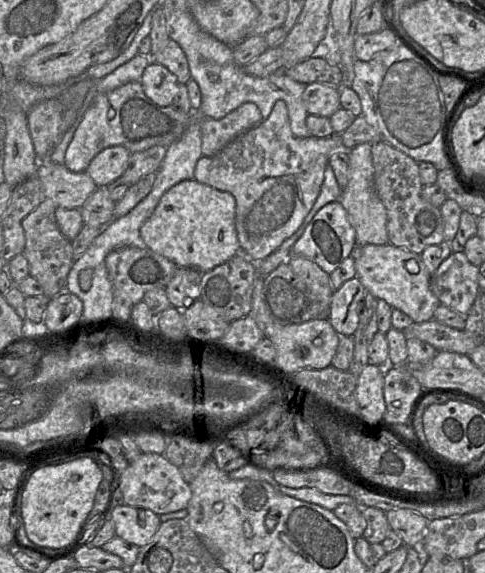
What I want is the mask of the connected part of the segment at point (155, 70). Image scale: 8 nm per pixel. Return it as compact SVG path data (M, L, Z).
M151 62L144 69L140 82L145 95L161 107L172 105L179 92L177 77L164 65L156 62Z

